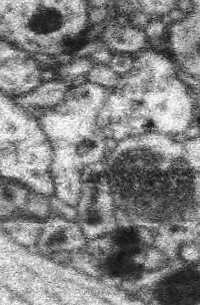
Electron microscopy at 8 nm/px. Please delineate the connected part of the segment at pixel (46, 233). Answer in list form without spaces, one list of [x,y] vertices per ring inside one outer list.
[[[52,211],[42,222],[35,250],[46,255],[58,250],[71,253],[86,246],[87,242],[88,238],[76,219],[69,220],[60,213]]]

